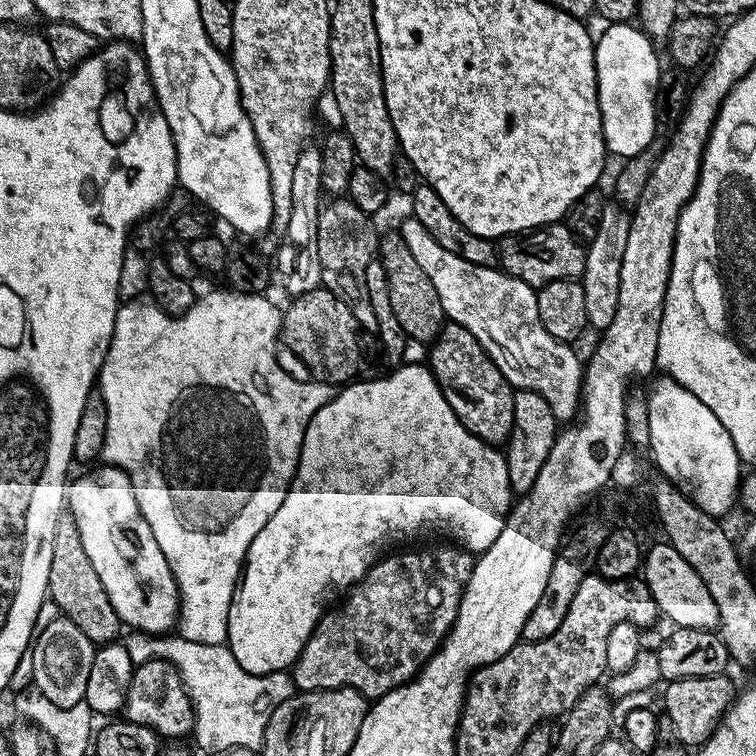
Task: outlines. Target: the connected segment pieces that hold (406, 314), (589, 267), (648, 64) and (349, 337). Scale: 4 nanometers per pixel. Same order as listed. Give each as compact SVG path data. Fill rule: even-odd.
M392 230L380 236L378 259L382 262L382 270L386 270L390 307L394 310L394 318L398 318L398 326L402 326L409 341L417 340L418 343L424 344L423 346L431 345L446 323L442 298L438 298L438 290L434 290L434 282L430 282L426 270L418 266L414 254L410 254L410 246L406 246L399 231Z
M605 203L598 234L594 234L584 253L586 266L582 283L586 294L586 318L593 329L603 330L614 322L614 313L618 311L618 286L622 282L622 254L626 254L629 230L629 213L619 203Z
M635 23L608 24L601 36L595 37L596 46L596 89L598 90L598 106L602 118L602 134L604 147L619 158L627 158L634 154L642 154L652 140L657 139L658 121L656 118L656 87L660 81L662 65L656 57L657 45Z
M327 286L299 293L297 300L282 312L280 340L308 367L311 379L333 386L344 386L357 379L360 368L361 329L350 306Z

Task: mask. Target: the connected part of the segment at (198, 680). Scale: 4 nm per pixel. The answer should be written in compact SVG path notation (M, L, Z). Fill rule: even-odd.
M135 630L129 631L122 643L133 665L167 660L180 671L184 687L188 689L188 697L192 699L196 744L208 752L227 754L232 748L255 749L258 738L266 734L266 722L270 722L270 714L274 714L282 702L294 695L292 677L287 671L271 672L265 676L250 674L238 666L227 643L203 644L190 642L178 634Z

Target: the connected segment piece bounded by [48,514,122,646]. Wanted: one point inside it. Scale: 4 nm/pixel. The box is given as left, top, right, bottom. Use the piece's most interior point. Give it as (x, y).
(74, 586)

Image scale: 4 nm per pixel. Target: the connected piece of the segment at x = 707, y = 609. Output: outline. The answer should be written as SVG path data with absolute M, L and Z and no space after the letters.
M667 542L656 544L647 549L642 560L642 579L648 583L650 594L654 598L657 609L664 612L673 620L676 628L699 628L712 630L719 625L720 615L718 606L714 606L714 598L710 598L710 590L706 590L706 582L698 578L694 566L674 550L674 546Z

